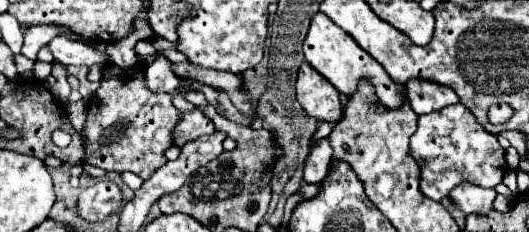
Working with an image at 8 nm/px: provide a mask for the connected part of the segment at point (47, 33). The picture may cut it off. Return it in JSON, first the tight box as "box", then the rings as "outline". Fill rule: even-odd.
{"box":[21,26,59,60],"outline":[[[33,26],[27,34],[25,34],[25,42],[21,48],[21,54],[35,60],[37,52],[41,46],[45,46],[51,38],[59,36],[59,32],[53,26]]]}

